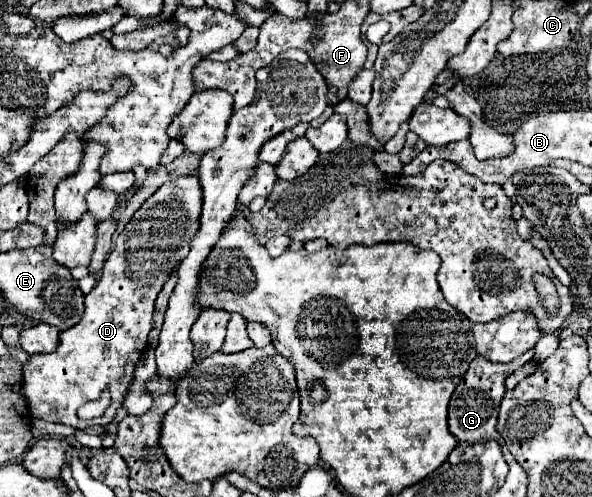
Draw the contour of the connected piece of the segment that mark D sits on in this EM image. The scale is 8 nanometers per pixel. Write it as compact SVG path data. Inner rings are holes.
M180 176L156 190L132 216L132 222L126 224L122 234L116 238L114 250L110 252L108 260L104 262L100 282L96 288L86 296L86 310L74 328L60 332L58 348L50 354L34 354L28 358L28 364L24 366L24 382L22 382L22 394L26 396L28 408L34 418L42 418L46 422L58 422L68 424L74 428L88 428L88 426L108 426L116 410L122 406L124 392L130 386L134 378L134 368L138 360L142 358L144 350L148 348L148 332L152 330L152 314L154 314L154 302L158 292L162 290L162 284L168 280L170 272L184 260L188 254L188 244L196 230L200 228L200 204L202 204L202 188L196 176ZM108 390L112 394L112 404L106 408L102 418L92 420L80 420L76 410L92 400L98 400L100 394Z

